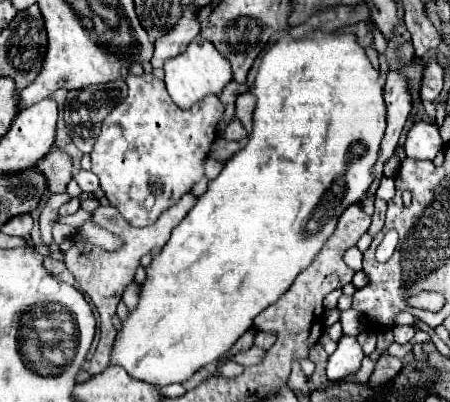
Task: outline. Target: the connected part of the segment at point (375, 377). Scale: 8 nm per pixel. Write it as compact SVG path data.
M382 354L376 362L376 370L370 378L370 386L378 386L378 384L384 384L388 382L390 378L394 378L402 368L402 360L400 358L394 358L394 356L388 356L388 354Z

